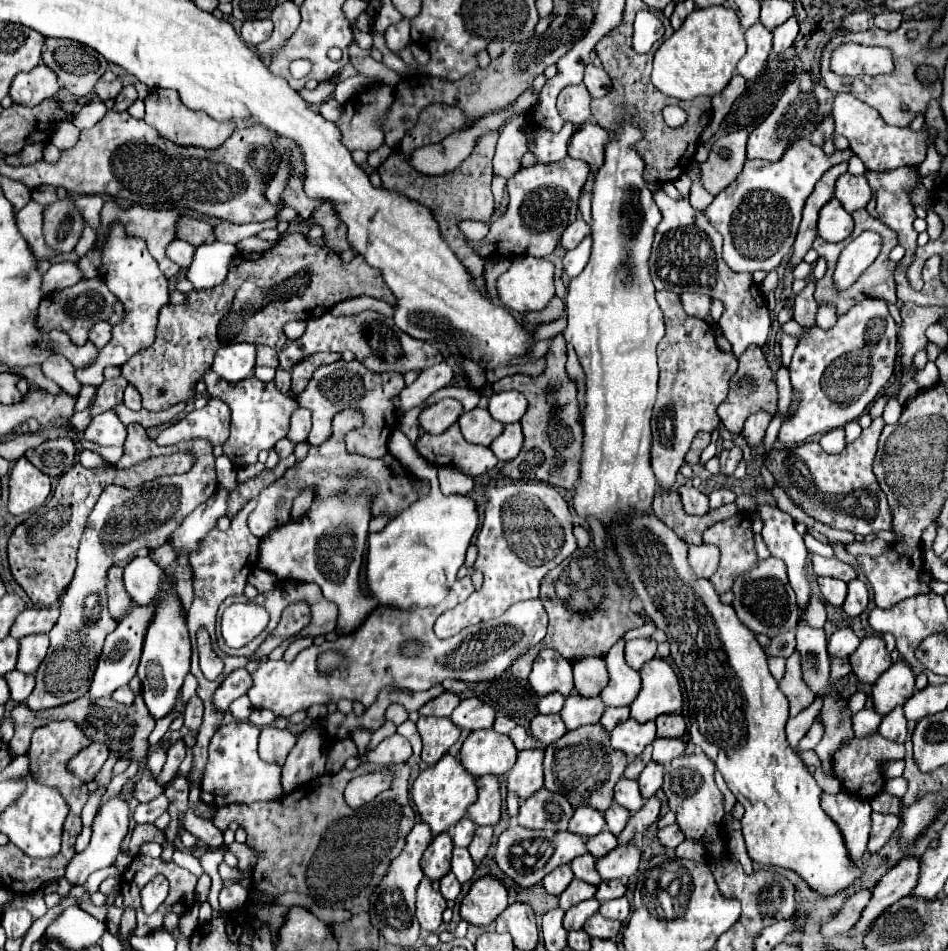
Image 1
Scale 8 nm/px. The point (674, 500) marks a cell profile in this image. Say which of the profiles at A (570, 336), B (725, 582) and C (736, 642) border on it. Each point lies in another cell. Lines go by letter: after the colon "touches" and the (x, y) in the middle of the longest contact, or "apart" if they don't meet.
A: touches (653, 498)
B: touches (711, 526)
C: touches (669, 527)

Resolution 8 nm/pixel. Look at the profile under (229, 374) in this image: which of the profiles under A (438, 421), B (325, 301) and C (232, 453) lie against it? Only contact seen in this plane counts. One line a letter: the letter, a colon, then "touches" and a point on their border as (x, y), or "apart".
A: apart
B: touches (230, 344)
C: touches (227, 380)

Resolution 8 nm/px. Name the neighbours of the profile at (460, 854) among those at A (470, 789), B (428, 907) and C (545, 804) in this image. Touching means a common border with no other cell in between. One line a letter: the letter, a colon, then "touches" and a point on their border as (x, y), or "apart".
A: apart
B: apart
C: apart

